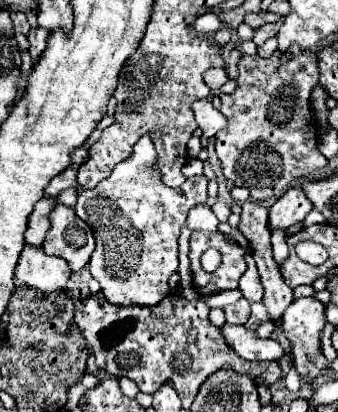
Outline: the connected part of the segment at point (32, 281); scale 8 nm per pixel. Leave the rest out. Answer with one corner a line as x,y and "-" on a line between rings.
24,247
16,265
16,277
38,293
64,293
70,269
62,257
50,257
44,249

